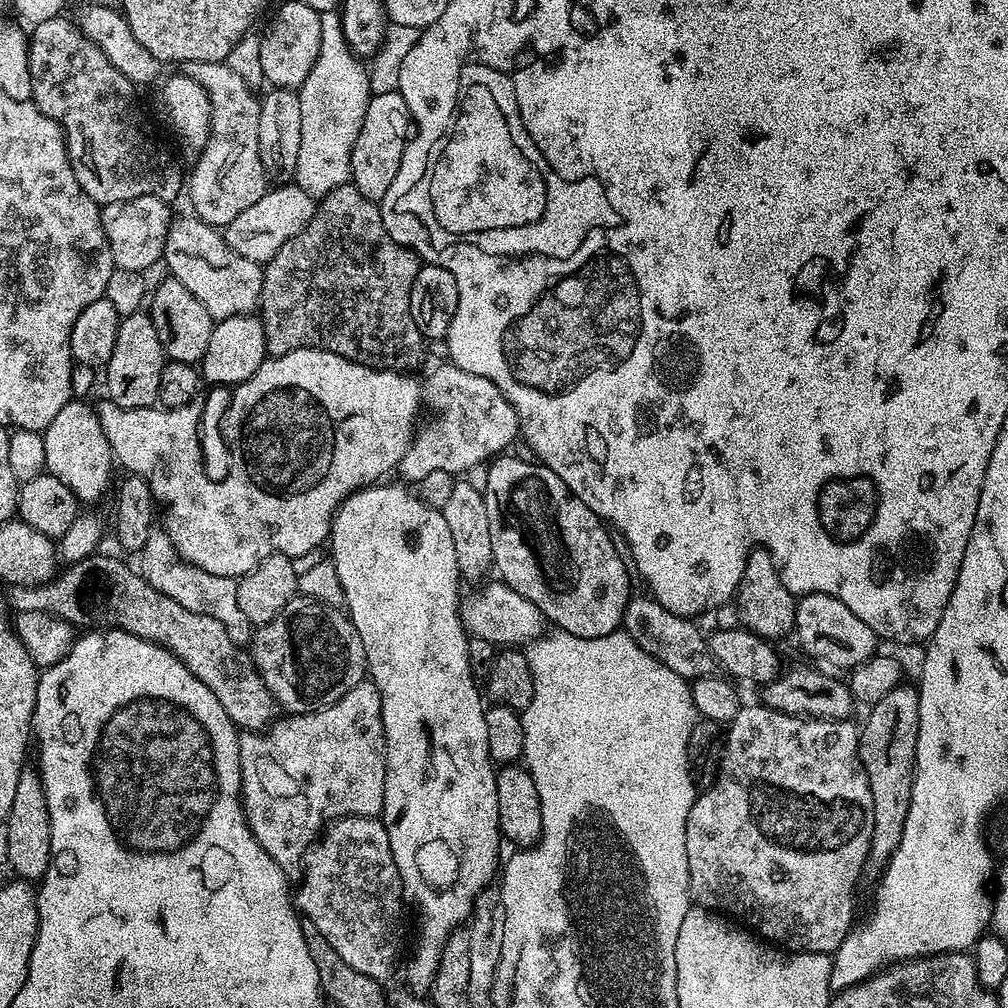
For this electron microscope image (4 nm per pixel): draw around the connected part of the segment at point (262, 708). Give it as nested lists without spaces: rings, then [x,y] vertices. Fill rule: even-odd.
[[[103,554],[88,556],[84,560],[67,565],[63,571],[45,584],[14,584],[7,591],[6,599],[13,613],[45,612],[62,618],[73,626],[88,624],[84,626],[120,628],[124,632],[133,632],[138,638],[153,640],[155,644],[162,644],[165,648],[169,648],[190,670],[190,674],[194,674],[194,678],[198,678],[198,682],[202,682],[202,686],[206,686],[206,690],[210,690],[210,694],[214,694],[214,698],[222,702],[222,710],[226,710],[226,714],[237,729],[263,730],[273,723],[277,715],[275,714],[278,712],[276,699],[266,688],[266,682],[262,682],[251,655],[232,639],[226,626],[218,622],[218,618],[194,610],[186,610],[186,606],[182,606],[174,598],[166,598],[166,594],[154,590],[154,586],[150,586],[150,582],[146,582],[135,567],[127,568],[116,556],[103,556]]]

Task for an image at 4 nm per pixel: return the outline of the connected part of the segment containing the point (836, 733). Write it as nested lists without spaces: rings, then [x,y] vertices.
[[[760,702],[745,703],[741,707],[740,713],[726,728],[716,783],[697,795],[690,810],[690,818],[686,818],[686,862],[690,874],[688,894],[693,905],[721,913],[781,949],[835,953],[854,927],[852,911],[856,908],[856,883],[860,880],[860,874],[866,870],[874,830],[874,798],[870,798],[870,782],[866,782],[866,770],[860,761],[860,728],[852,723],[851,719],[813,720],[806,716],[791,716],[766,708]]]

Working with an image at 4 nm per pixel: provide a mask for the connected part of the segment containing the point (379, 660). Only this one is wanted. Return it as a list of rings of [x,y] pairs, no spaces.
[[[377,482],[369,484],[367,488],[359,488],[350,493],[340,504],[336,517],[332,519],[330,545],[332,565],[338,570],[338,582],[342,582],[344,603],[347,615],[356,628],[358,638],[362,638],[364,653],[368,659],[367,675],[376,685],[380,701],[382,702],[382,726],[386,738],[386,794],[384,795],[384,811],[382,819],[384,828],[390,838],[390,850],[394,854],[394,862],[398,866],[400,881],[404,887],[407,903],[416,911],[416,920],[420,923],[420,937],[416,940],[416,949],[408,960],[407,987],[417,994],[429,991],[434,982],[434,974],[438,970],[440,955],[448,936],[461,927],[471,917],[472,905],[485,888],[497,879],[498,869],[502,864],[500,856],[500,823],[498,822],[498,786],[496,785],[497,769],[490,754],[490,742],[486,734],[486,704],[480,701],[482,688],[476,685],[474,669],[468,657],[468,638],[464,624],[460,620],[460,602],[462,591],[462,577],[458,558],[454,558],[454,542],[450,538],[450,530],[446,527],[446,518],[439,508],[431,508],[425,500],[421,500],[415,491],[407,492],[405,485],[400,482]]]

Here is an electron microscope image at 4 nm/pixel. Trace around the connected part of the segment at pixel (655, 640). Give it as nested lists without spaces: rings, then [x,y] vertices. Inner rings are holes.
[[[633,595],[624,611],[623,631],[627,632],[646,654],[658,658],[664,666],[670,666],[674,674],[689,682],[697,680],[699,676],[710,676],[717,671],[716,659],[708,650],[705,633],[696,628],[695,623],[687,616],[679,616],[666,610],[652,599],[651,595]]]

